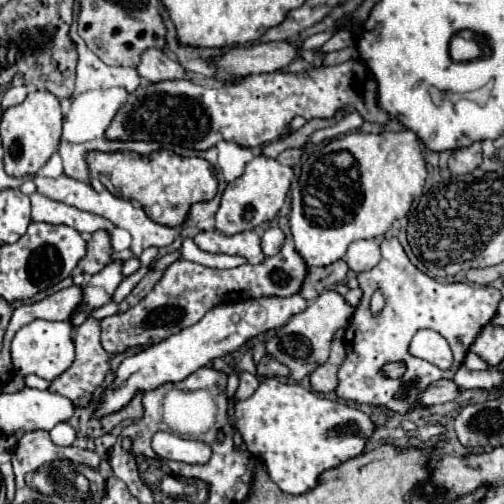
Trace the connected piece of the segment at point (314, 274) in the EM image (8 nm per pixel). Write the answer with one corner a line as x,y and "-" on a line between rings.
338,260
338,262
330,264
330,266
322,266
322,268
310,268
310,270
308,270
308,276
306,276
304,284
302,284
300,294
302,294
308,302
312,302
312,300
316,300
324,290
330,290
330,288
334,288
336,284
344,282
346,276
348,276
348,272
350,272
350,268
348,268
348,264
346,264
344,260

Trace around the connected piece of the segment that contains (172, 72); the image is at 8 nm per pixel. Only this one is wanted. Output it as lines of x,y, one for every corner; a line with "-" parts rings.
148,50
140,64
138,64
138,74
142,78
146,78
150,84
156,84
156,82
164,82
164,80
180,80
180,78
194,78
192,72
188,72
184,66
180,66
176,60
172,60
166,52
162,50

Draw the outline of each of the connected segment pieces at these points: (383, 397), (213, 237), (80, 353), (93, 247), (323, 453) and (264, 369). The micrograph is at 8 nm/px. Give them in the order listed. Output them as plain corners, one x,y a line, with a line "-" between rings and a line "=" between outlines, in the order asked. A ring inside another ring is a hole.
386,238
380,244
382,260
368,272
358,274
358,282
362,288
362,300
344,332
344,346
346,346
346,360
338,370
338,398
356,402
356,404
372,404
372,406
386,406
396,414
408,414
420,406
418,396
426,390
432,382
440,378
452,378
456,370
462,366
468,348
480,334
480,330
492,320
496,314
500,292
492,286
474,286
474,284
444,284
436,282
434,278
426,276
418,270
406,256
404,248
396,238
-
380,288
384,294
384,308
380,314
370,312
370,298
374,290
-
420,328
430,328
440,332
452,352
454,364
448,372
436,368
434,364
416,358
408,352
410,340
-
388,362
402,362
406,372
402,378
388,378
382,374
382,366
=
200,232
196,234
198,248
204,248
214,254
230,254
230,256
244,256
246,260
252,260
252,264
262,262
266,256
260,248
260,234
240,232
234,236
224,236
218,232
=
86,318
84,324
80,324
74,332
74,344
76,344
76,360
74,364
58,378
52,380
50,388
52,392
72,400
76,408
86,408
92,402
92,394
98,386
102,386
106,374
110,372
110,354
100,344
100,320
=
98,230
88,240
88,252
80,260
80,268
84,274
96,274
100,272
108,262
112,262
112,244
110,234
106,230
=
264,378
258,390
250,398
235,404
234,410
236,429
241,433
247,451
264,460
268,474
272,474
272,480
286,494
304,494
318,484
318,474
360,456
366,440
374,432
374,424
360,408
320,398
312,390
306,390
298,384
282,384
278,378
=
266,354
260,362
258,362
258,374
260,376
290,376
290,370
276,362
276,358
272,358
270,354

